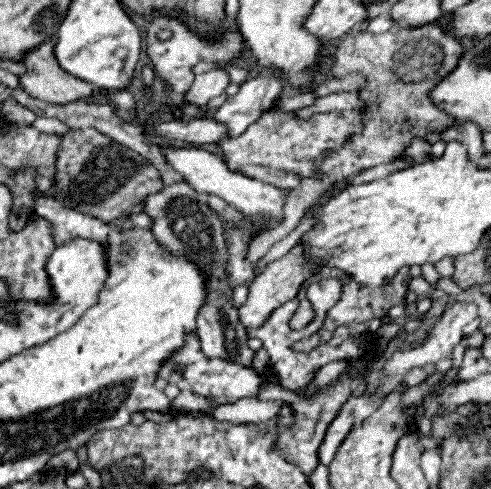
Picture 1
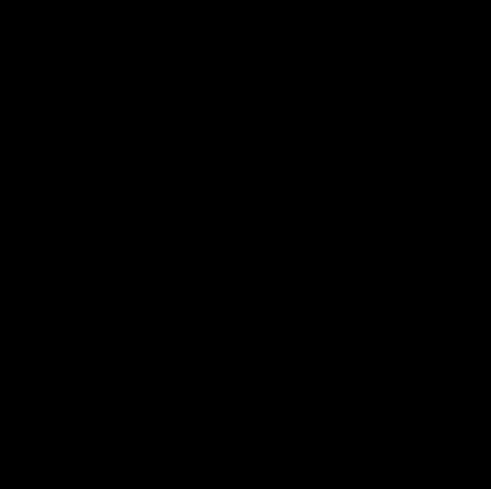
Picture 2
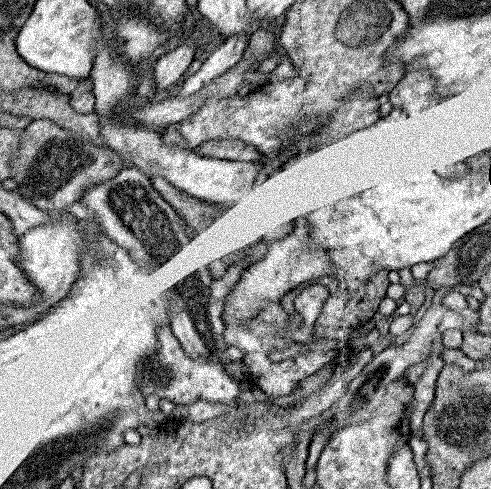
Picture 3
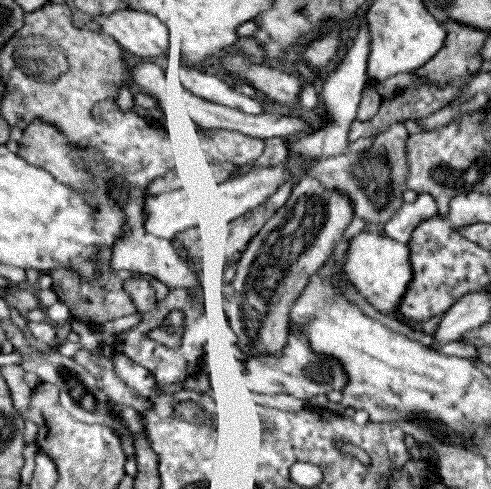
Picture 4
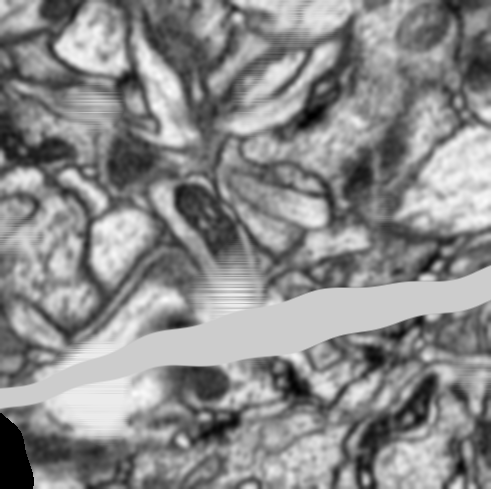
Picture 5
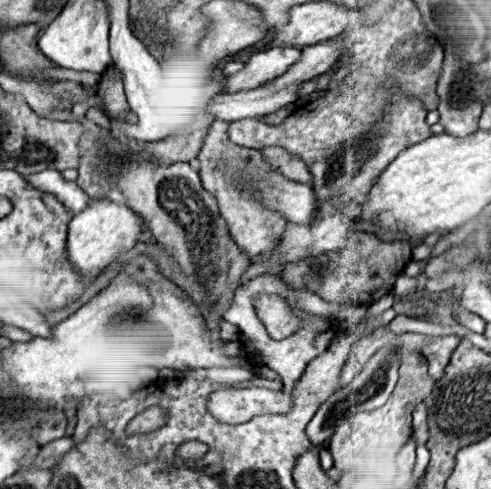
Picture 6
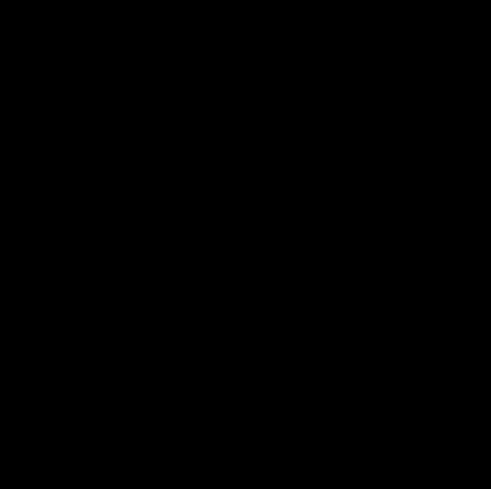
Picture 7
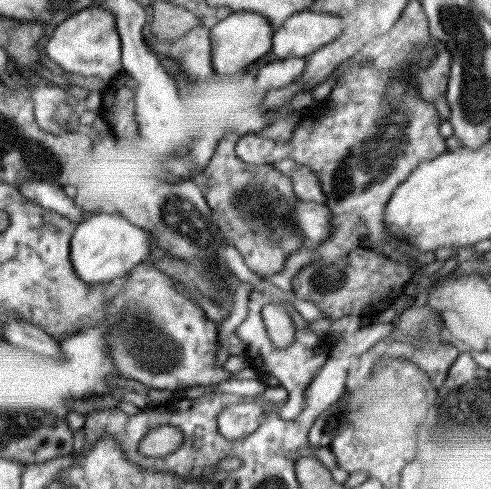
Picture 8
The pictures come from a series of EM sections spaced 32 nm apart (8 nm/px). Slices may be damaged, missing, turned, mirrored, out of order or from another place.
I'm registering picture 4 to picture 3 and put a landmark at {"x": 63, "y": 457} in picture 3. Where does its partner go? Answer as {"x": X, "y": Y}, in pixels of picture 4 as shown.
{"x": 418, "y": 426}

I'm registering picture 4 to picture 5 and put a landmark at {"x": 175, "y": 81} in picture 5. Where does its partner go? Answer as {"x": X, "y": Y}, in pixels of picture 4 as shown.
{"x": 328, "y": 83}

